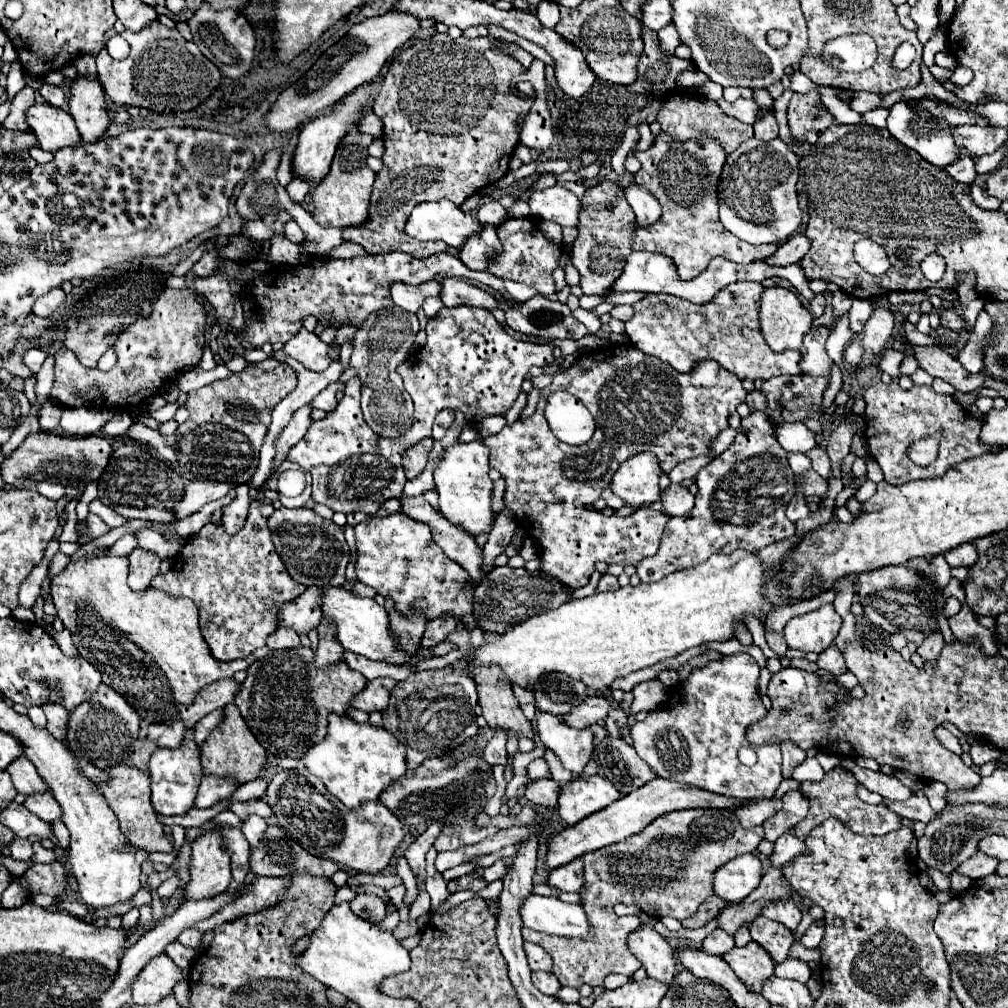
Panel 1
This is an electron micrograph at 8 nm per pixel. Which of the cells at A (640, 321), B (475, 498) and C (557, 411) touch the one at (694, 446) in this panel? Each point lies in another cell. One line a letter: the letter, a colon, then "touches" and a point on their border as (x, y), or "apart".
A: touches (692, 368)
B: touches (489, 453)
C: touches (586, 409)

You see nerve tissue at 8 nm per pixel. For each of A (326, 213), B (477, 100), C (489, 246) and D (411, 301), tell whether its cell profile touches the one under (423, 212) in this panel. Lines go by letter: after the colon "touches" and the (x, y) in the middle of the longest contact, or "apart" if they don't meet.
A: apart
B: touches (415, 207)
C: touches (472, 235)
D: apart

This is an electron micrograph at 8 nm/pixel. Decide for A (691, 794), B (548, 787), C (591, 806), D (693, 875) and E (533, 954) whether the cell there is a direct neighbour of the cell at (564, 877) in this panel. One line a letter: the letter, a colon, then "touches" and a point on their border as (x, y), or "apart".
A: touches (566, 862)
B: apart
C: apart
D: touches (584, 874)
E: apart

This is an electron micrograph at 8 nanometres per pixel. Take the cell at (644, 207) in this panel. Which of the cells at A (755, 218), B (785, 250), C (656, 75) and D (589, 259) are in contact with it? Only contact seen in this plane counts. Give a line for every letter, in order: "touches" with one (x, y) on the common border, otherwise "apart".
A: apart
B: apart
C: apart
D: touches (630, 206)

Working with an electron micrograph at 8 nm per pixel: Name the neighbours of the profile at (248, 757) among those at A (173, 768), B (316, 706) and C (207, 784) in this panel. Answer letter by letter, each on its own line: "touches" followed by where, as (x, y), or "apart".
A: touches (200, 761)
B: touches (250, 730)
C: touches (222, 776)

